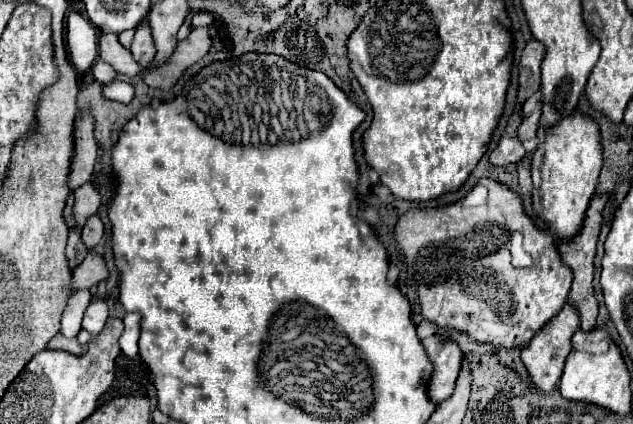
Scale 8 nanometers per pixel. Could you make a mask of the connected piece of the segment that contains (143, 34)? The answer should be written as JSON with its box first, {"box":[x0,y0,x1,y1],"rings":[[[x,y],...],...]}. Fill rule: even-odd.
{"box":[131,22,157,68],"rings":[[[143,22],[143,24],[137,26],[137,32],[135,32],[135,38],[133,38],[133,44],[131,44],[131,54],[145,68],[153,62],[155,52],[157,50],[155,50],[155,44],[153,44],[151,28],[149,28],[147,22]]]}

